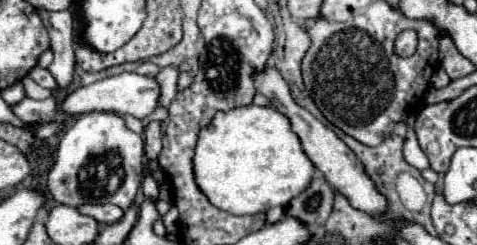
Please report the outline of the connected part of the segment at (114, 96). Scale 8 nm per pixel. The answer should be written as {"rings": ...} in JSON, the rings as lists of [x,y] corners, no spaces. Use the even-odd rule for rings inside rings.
{"rings":[[[121,73],[121,75],[107,77],[103,81],[97,81],[67,93],[67,97],[61,103],[61,111],[67,115],[85,115],[91,111],[105,111],[105,113],[115,113],[121,117],[133,115],[137,119],[143,119],[157,107],[157,97],[159,97],[159,85],[153,77],[143,77],[137,73]]]}

